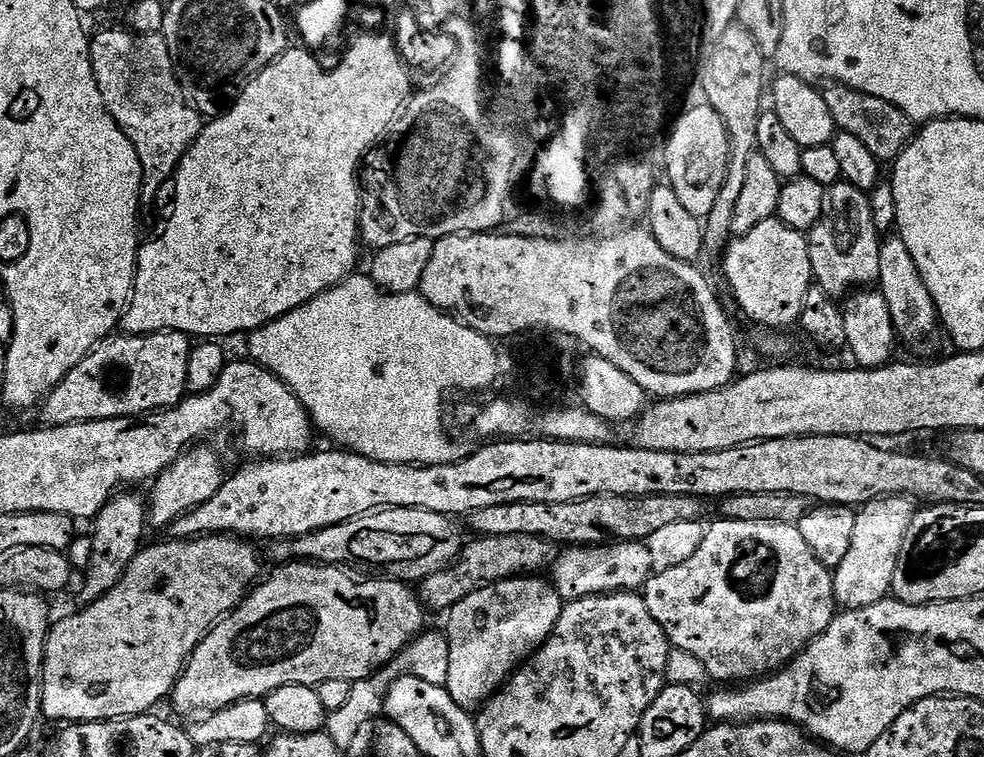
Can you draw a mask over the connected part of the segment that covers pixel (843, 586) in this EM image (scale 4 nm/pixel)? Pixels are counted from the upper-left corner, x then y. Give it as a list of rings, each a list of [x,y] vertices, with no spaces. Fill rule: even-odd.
[[[884,496],[881,500],[871,500],[857,511],[854,542],[850,542],[850,551],[832,577],[836,603],[841,609],[865,608],[889,599],[900,551],[917,510],[913,497]]]

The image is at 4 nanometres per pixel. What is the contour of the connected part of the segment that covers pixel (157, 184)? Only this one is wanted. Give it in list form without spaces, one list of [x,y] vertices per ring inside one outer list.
[[[108,28],[91,37],[90,62],[94,66],[94,78],[98,82],[98,90],[102,90],[102,102],[106,102],[106,110],[118,122],[118,126],[130,138],[134,150],[138,154],[138,162],[142,162],[144,185],[140,187],[141,205],[148,206],[156,200],[156,195],[164,188],[164,183],[171,181],[176,175],[176,167],[182,158],[192,149],[192,143],[199,138],[202,117],[191,104],[176,77],[176,67],[170,58],[170,46],[166,46],[166,38],[159,36],[138,36],[131,30]]]

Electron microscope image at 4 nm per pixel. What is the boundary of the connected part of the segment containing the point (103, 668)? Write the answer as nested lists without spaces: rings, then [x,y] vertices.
[[[205,534],[190,540],[168,538],[165,544],[152,544],[141,547],[140,552],[130,562],[126,574],[102,598],[85,604],[73,616],[60,620],[48,629],[46,654],[44,655],[44,677],[40,679],[40,711],[43,719],[64,720],[60,722],[83,722],[86,720],[119,720],[125,716],[142,716],[153,711],[152,708],[159,700],[167,701],[172,695],[172,688],[184,673],[184,666],[188,662],[192,651],[202,642],[202,638],[211,628],[216,627],[218,621],[224,619],[244,601],[244,597],[252,591],[254,585],[261,579],[260,560],[256,557],[255,543],[244,538],[237,538],[231,534]]]

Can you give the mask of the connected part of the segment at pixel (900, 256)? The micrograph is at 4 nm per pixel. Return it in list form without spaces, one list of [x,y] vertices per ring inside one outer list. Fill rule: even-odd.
[[[892,234],[880,246],[880,278],[878,290],[886,298],[886,306],[890,306],[890,318],[896,327],[896,335],[908,344],[920,344],[927,336],[938,332],[938,317],[934,298],[930,298],[930,290],[926,290],[926,282],[922,282],[922,274],[918,274],[918,266],[906,242],[898,234]]]

